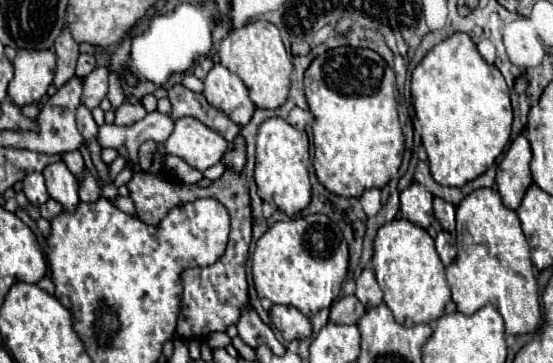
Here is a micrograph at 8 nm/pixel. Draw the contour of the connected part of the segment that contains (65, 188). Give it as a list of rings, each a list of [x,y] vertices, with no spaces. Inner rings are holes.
[[[56,161],[50,163],[44,171],[42,171],[44,179],[46,179],[46,187],[52,199],[56,199],[58,203],[62,203],[64,209],[72,211],[80,199],[78,199],[78,185],[74,175],[70,173],[70,169],[66,167],[64,161]]]

